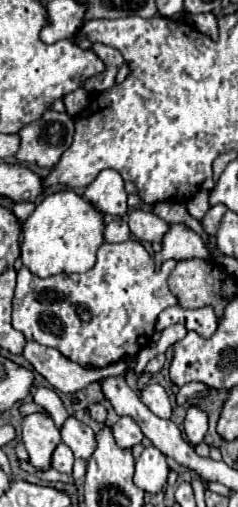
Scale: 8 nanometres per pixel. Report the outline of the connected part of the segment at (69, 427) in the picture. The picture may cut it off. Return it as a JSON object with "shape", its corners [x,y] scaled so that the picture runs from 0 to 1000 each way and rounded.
{"shape":[[[307,821],[282,824],[282,832],[273,832],[265,848],[256,848],[256,864],[307,888],[315,903],[340,903],[340,907],[374,907],[382,895],[408,884],[399,852],[366,836],[315,828]]]}

